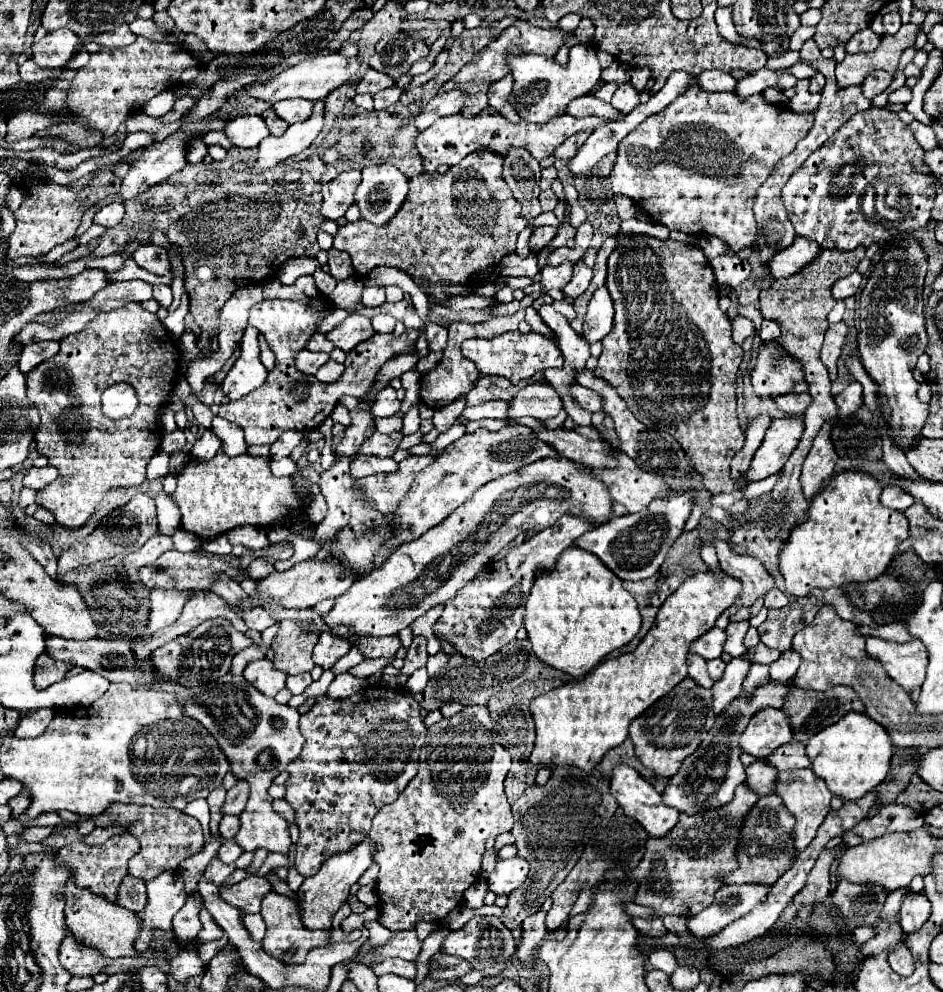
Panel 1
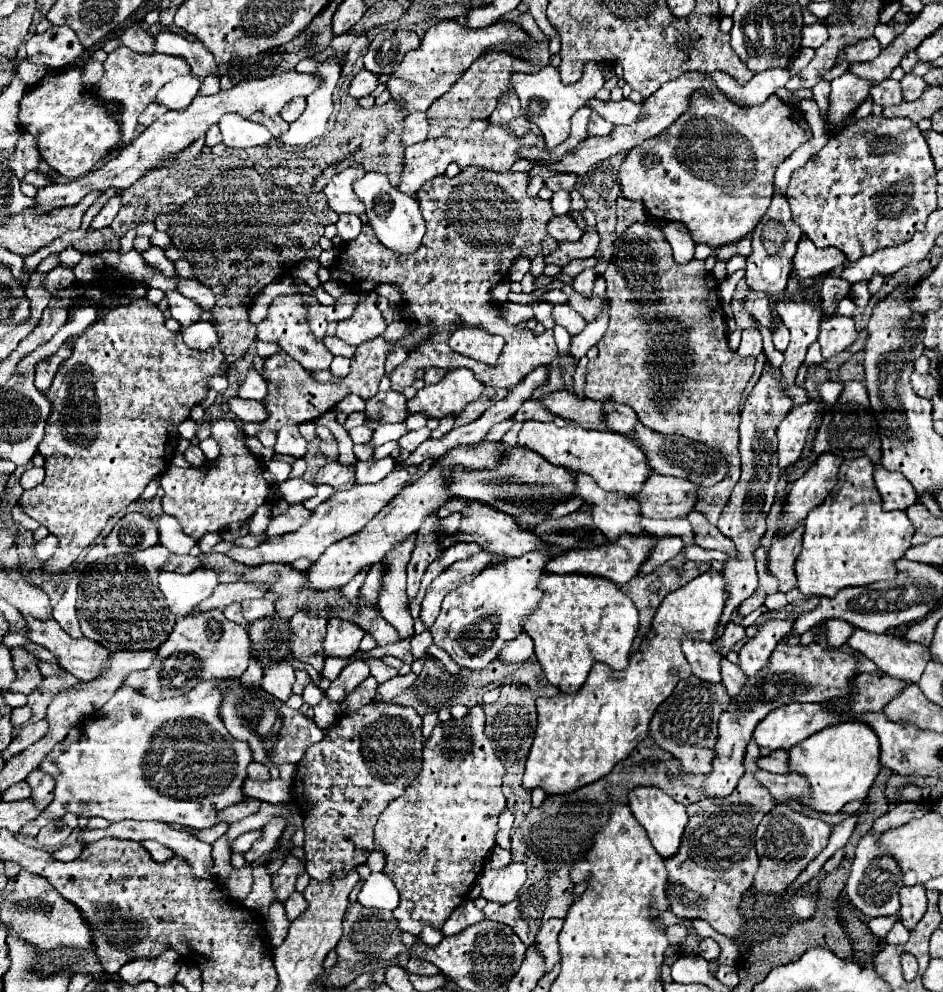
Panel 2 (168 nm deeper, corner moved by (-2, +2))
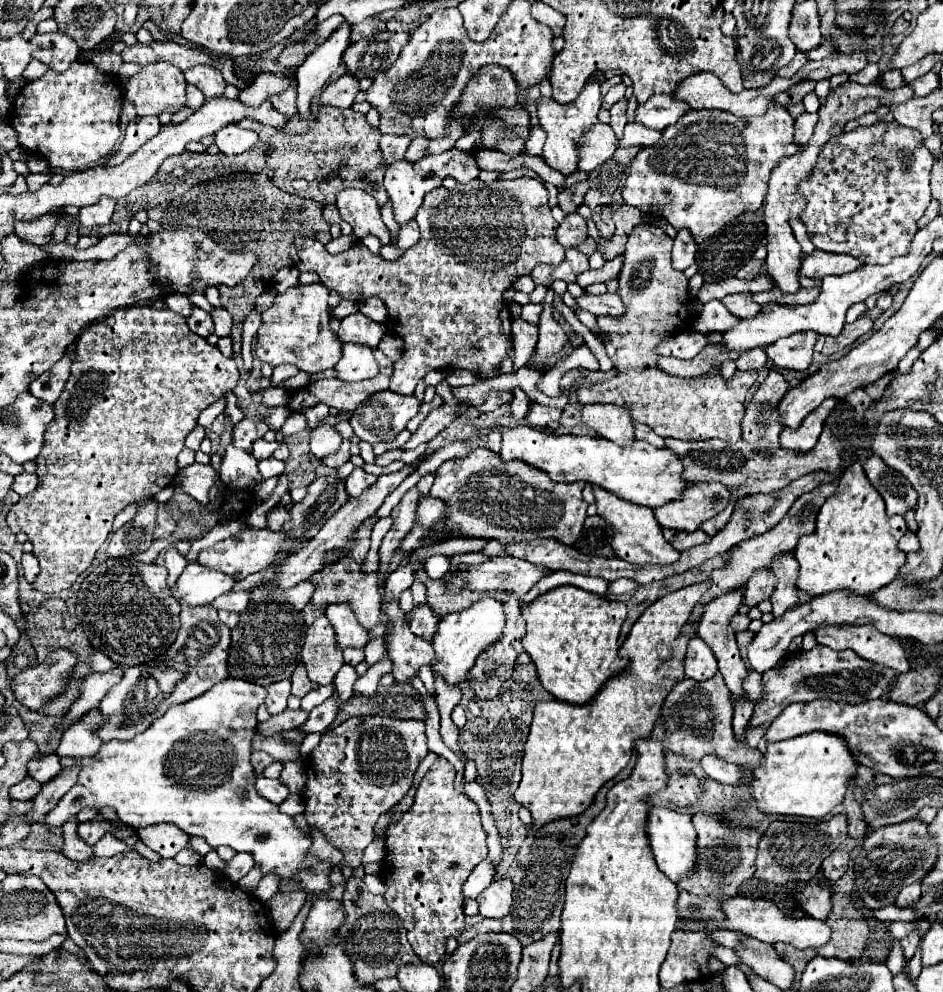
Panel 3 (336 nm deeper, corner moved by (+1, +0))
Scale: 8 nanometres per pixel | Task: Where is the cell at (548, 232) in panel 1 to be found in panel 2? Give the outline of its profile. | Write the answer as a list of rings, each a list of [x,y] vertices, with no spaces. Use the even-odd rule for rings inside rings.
[[[554,216],[546,224],[546,230],[556,242],[578,242],[584,234],[570,216]]]

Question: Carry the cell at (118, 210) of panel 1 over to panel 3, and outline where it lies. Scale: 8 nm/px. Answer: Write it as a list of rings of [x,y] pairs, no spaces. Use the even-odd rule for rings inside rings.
[[[101,198],[97,204],[79,208],[79,222],[81,222],[81,226],[87,226],[87,228],[99,226],[99,224],[109,224],[113,210],[115,210],[115,200]]]

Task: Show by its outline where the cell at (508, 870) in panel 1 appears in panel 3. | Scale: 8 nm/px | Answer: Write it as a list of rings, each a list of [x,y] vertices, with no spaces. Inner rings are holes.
[[[507,878],[495,880],[489,888],[485,888],[479,896],[479,914],[485,918],[505,918],[511,908],[511,892],[513,884]]]

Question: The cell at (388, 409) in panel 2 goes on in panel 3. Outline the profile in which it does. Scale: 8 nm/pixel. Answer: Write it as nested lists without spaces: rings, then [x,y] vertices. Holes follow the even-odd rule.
[[[391,390],[373,394],[367,402],[361,402],[351,418],[355,434],[369,442],[379,444],[395,438],[407,422],[419,412],[421,402],[415,396],[401,396]]]

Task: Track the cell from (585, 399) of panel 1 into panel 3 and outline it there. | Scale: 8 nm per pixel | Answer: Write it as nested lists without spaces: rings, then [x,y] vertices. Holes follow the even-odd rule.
[[[635,424],[635,438],[637,440],[645,440],[645,442],[651,442],[653,446],[659,446],[659,448],[665,448],[665,438],[657,436],[649,426],[645,424]]]

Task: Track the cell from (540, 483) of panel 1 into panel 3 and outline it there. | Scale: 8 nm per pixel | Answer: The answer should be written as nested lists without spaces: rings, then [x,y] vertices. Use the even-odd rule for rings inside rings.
[[[593,486],[595,492],[595,500],[597,500],[597,510],[599,516],[611,526],[613,530],[613,550],[619,558],[645,566],[645,564],[673,564],[679,560],[679,552],[671,548],[671,544],[663,538],[661,528],[653,516],[653,510],[647,506],[637,506],[637,504],[629,504],[623,502],[621,498],[617,498],[615,494]]]

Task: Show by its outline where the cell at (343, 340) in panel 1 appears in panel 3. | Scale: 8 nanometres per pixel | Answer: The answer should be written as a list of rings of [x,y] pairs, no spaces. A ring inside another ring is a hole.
[[[357,312],[357,314],[351,314],[341,320],[337,334],[339,334],[341,342],[353,342],[353,344],[363,344],[363,346],[375,348],[385,334],[383,328],[385,328],[383,324],[377,324],[361,312]]]

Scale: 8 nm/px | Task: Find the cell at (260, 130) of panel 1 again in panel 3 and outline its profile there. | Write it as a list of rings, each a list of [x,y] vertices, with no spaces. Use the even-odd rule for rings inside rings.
[[[237,124],[225,126],[215,134],[215,146],[223,154],[241,154],[245,150],[251,150],[257,144],[257,132],[243,130]]]

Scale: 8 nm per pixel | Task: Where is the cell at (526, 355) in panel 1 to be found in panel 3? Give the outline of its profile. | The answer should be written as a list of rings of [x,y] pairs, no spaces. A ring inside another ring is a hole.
[[[479,178],[457,184],[455,190],[437,188],[423,200],[415,220],[421,230],[421,240],[415,248],[409,248],[403,258],[387,262],[381,256],[373,256],[361,242],[341,254],[329,254],[317,238],[297,236],[293,240],[297,248],[297,268],[301,272],[315,272],[329,290],[337,292],[343,300],[361,302],[371,296],[383,300],[389,310],[389,330],[405,342],[403,356],[395,362],[391,376],[391,390],[397,394],[413,394],[417,382],[431,370],[455,370],[463,368],[479,378],[495,378],[497,364],[513,348],[511,340],[511,314],[507,318],[501,312],[507,308],[503,292],[513,286],[521,276],[529,276],[537,264],[561,264],[565,248],[557,242],[557,222],[551,216],[549,196],[541,180],[517,178],[497,180],[485,184]]]

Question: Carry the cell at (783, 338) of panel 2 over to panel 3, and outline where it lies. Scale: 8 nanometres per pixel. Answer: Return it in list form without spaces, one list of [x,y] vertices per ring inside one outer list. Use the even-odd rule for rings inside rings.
[[[807,330],[799,332],[787,338],[781,338],[779,342],[767,346],[763,352],[767,358],[779,368],[779,370],[797,370],[803,372],[811,366],[813,360],[813,346],[817,342],[817,332]]]

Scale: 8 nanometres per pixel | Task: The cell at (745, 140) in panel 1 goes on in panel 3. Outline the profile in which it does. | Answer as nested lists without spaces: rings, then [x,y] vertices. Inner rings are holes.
[[[775,102],[769,106],[767,114],[751,118],[735,118],[733,114],[721,110],[689,110],[683,118],[679,118],[679,122],[663,130],[663,136],[655,146],[643,148],[635,156],[623,190],[625,204],[635,206],[641,212],[655,212],[657,216],[667,218],[675,230],[687,228],[695,242],[703,242],[729,224],[731,218],[761,208],[773,168],[783,158],[799,150],[793,142],[793,124],[795,122],[789,112]]]

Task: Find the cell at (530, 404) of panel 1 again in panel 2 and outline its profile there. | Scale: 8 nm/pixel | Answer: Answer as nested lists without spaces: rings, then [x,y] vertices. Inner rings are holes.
[[[556,390],[540,398],[542,406],[550,410],[554,416],[566,418],[570,422],[576,422],[580,426],[586,424],[600,424],[602,420],[602,410],[600,402],[594,400],[580,400],[574,392],[568,390]]]

